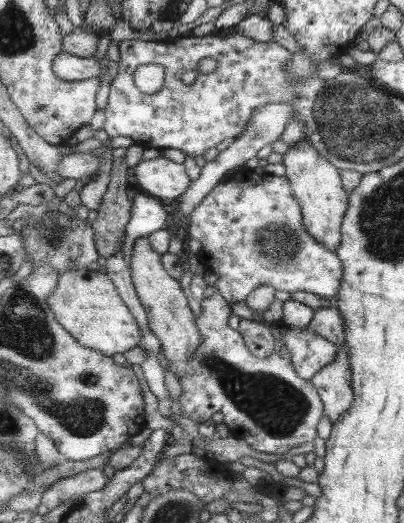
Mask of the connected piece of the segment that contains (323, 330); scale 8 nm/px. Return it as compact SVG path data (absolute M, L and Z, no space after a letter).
M334 304L328 308L318 308L313 311L306 328L318 333L318 336L325 337L326 340L338 347L344 343L345 325L342 324L341 312L334 307Z

